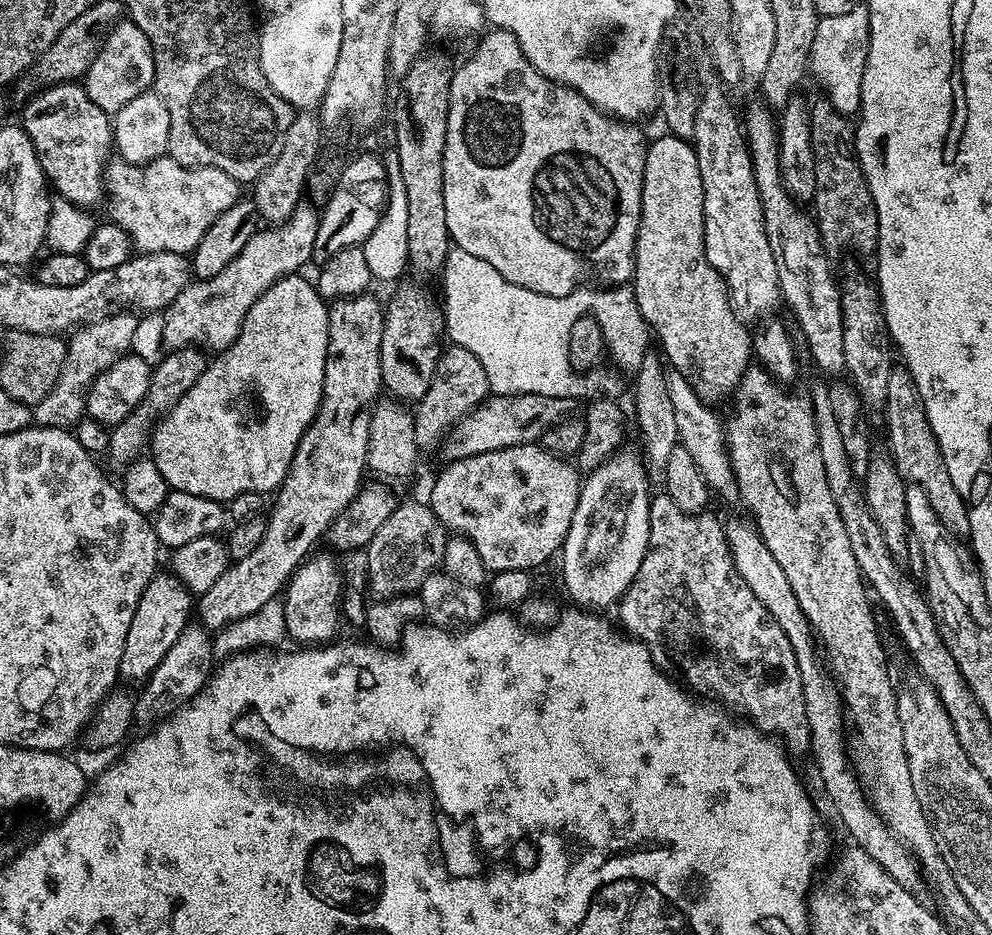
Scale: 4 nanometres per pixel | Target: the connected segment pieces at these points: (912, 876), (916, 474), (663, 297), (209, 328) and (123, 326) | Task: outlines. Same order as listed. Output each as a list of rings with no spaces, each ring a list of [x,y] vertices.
[[[736,516],[722,525],[722,531],[742,582],[746,582],[746,586],[752,591],[753,600],[761,609],[772,615],[771,623],[782,629],[788,639],[788,645],[794,650],[794,658],[798,662],[798,670],[804,683],[806,718],[810,726],[812,743],[810,756],[816,759],[816,768],[820,771],[825,794],[836,803],[836,812],[840,815],[841,822],[856,839],[853,840],[855,847],[870,854],[870,858],[878,861],[903,888],[916,890],[916,887],[922,884],[920,865],[916,863],[915,856],[901,844],[900,839],[892,835],[892,831],[888,829],[881,816],[872,809],[865,789],[854,771],[850,752],[846,747],[846,720],[842,715],[842,701],[831,687],[827,688],[825,671],[816,665],[817,641],[808,627],[808,620],[798,606],[798,598],[789,580],[786,579],[786,574],[782,574],[782,566],[778,566],[778,558],[774,558],[774,554],[766,550],[766,542],[761,538],[760,531],[756,529],[751,519],[743,520],[742,517]]]
[[[903,366],[893,367],[890,386],[886,386],[886,402],[882,415],[888,423],[888,448],[892,451],[890,459],[896,468],[896,473],[909,485],[923,490],[934,514],[938,514],[938,522],[942,522],[949,536],[970,537],[968,505],[962,494],[954,490],[954,482],[950,482],[950,474],[944,465],[938,442],[930,430],[924,404],[920,401],[916,385],[912,383],[912,375]]]
[[[663,134],[656,141],[647,145],[648,153],[646,154],[646,166],[644,167],[644,181],[642,182],[642,206],[640,207],[640,225],[638,226],[638,234],[636,235],[636,261],[634,262],[634,270],[632,271],[632,279],[630,287],[636,295],[638,310],[641,311],[642,318],[648,324],[649,329],[660,339],[660,344],[664,347],[664,352],[668,355],[667,363],[673,369],[681,372],[686,370],[686,362],[698,360],[698,356],[704,352],[706,356],[720,356],[722,352],[728,352],[728,342],[736,342],[736,327],[741,324],[736,317],[736,313],[732,311],[732,303],[728,300],[728,287],[725,286],[724,280],[718,274],[718,270],[714,270],[714,266],[710,266],[710,262],[706,258],[706,250],[704,249],[704,187],[702,186],[702,174],[698,170],[698,158],[696,157],[695,147],[689,141],[679,140],[671,134]]]
[[[308,202],[301,203],[289,220],[275,225],[271,230],[258,230],[250,242],[242,246],[238,258],[234,258],[234,262],[222,270],[222,274],[216,274],[209,280],[193,279],[163,313],[165,349],[203,346],[205,349],[213,348],[211,351],[219,354],[229,348],[238,338],[250,306],[254,306],[254,302],[258,302],[258,298],[262,298],[262,294],[266,294],[274,282],[283,276],[299,273],[300,267],[312,260],[319,225],[320,212],[312,209]]]
[[[116,310],[103,320],[93,320],[91,324],[81,326],[71,333],[60,377],[54,382],[50,394],[46,394],[46,398],[42,398],[42,402],[31,409],[32,416],[36,419],[33,421],[39,427],[72,430],[85,419],[88,392],[92,389],[92,384],[132,347],[137,317],[131,314],[133,315],[128,310]]]

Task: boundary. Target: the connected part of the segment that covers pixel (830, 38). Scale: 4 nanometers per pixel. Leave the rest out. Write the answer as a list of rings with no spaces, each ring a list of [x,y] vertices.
[[[857,6],[837,17],[821,16],[814,42],[808,55],[808,72],[820,83],[823,95],[837,112],[852,118],[859,113],[862,94],[862,74],[866,70],[868,53],[868,10]]]

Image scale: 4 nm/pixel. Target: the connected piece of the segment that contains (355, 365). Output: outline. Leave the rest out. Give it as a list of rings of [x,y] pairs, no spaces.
[[[372,294],[338,300],[329,307],[324,393],[316,416],[294,450],[288,473],[275,493],[276,501],[273,504],[271,501],[262,542],[246,558],[229,563],[210,590],[199,593],[198,616],[200,612],[199,623],[203,627],[222,629],[277,599],[297,568],[317,547],[315,544],[325,539],[328,529],[360,492],[368,466],[372,409],[382,392],[380,351],[384,309],[385,305],[379,304]]]

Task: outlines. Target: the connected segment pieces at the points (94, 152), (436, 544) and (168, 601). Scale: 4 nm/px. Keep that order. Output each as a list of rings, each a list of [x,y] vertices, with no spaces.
[[[56,82],[44,88],[24,108],[22,127],[40,159],[55,195],[85,210],[106,200],[104,169],[114,152],[112,116],[103,112],[80,82]]]
[[[397,503],[395,510],[382,522],[382,530],[374,534],[366,549],[368,555],[368,584],[373,597],[388,600],[392,596],[419,593],[422,582],[444,563],[446,542],[450,538],[440,519],[427,503]]]
[[[160,570],[142,590],[142,598],[138,602],[138,610],[134,610],[134,622],[130,622],[130,631],[126,633],[126,646],[120,663],[119,679],[143,682],[148,675],[166,658],[166,653],[174,642],[178,642],[178,634],[189,627],[188,615],[194,612],[194,596],[187,586],[172,575],[171,571]]]

